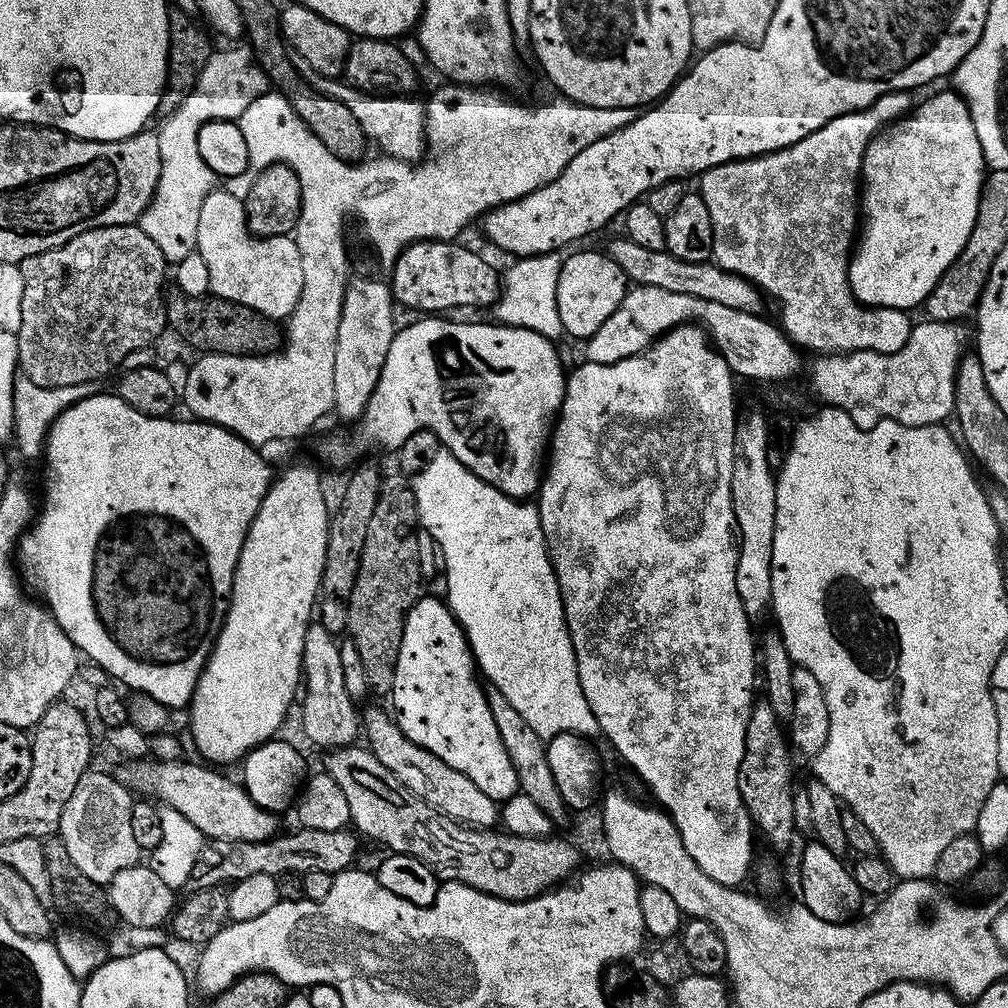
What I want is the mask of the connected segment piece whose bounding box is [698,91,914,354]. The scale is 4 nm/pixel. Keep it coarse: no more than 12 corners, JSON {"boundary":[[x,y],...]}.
{"boundary":[[891,92],[701,172],[712,260],[812,354],[902,350],[852,297],[864,155]]}

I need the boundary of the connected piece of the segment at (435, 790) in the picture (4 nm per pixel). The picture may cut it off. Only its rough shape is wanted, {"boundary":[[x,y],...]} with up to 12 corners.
{"boundary":[[380,708],[363,709],[368,751],[422,802],[495,829],[501,805]]}

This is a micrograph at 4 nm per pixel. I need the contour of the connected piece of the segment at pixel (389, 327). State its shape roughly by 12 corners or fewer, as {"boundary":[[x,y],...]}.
{"boundary":[[353,277],[334,358],[335,415],[355,422],[396,333],[391,287]]}

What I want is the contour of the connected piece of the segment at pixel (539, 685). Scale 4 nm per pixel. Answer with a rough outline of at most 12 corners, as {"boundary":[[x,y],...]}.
{"boundary":[[441,450],[414,477],[479,675],[601,731],[539,507]]}

